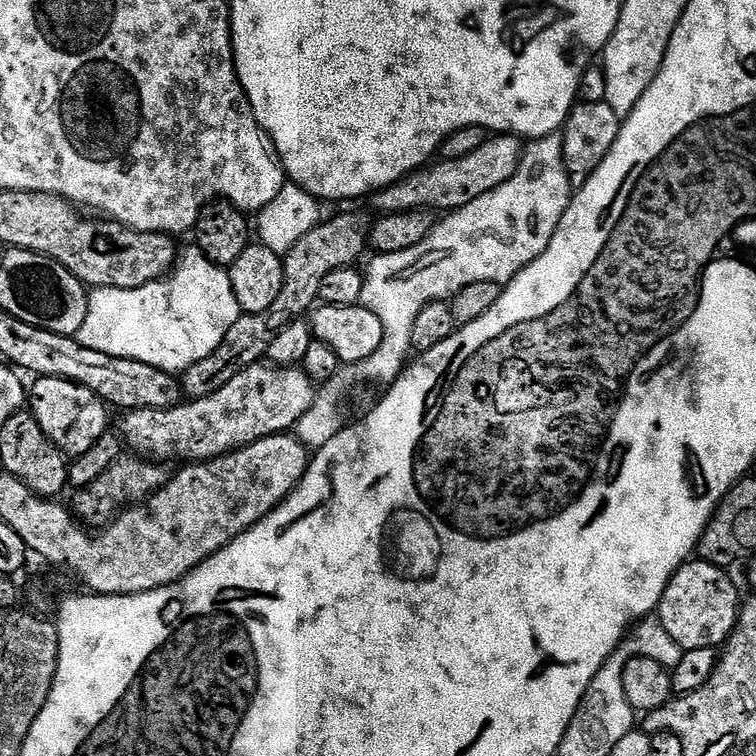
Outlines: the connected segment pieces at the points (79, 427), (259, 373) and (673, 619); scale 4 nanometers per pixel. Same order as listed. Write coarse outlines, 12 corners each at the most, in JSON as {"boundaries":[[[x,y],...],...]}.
{"boundaries":[[[60,376],[30,388],[30,410],[61,452],[86,454],[109,405]],[[261,362],[222,390],[132,410],[141,453],[207,462],[295,429],[317,385]],[[692,558],[658,619],[684,652],[719,649],[742,595],[725,569]]]}

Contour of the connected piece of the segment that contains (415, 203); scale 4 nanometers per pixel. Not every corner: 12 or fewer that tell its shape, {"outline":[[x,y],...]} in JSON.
{"outline":[[492,134],[375,193],[376,212],[455,210],[514,178],[522,140]]}

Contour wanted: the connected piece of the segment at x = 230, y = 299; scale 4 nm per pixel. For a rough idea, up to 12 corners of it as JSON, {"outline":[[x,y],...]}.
{"outline":[[199,246],[141,288],[92,288],[75,340],[183,374],[242,309]]}

